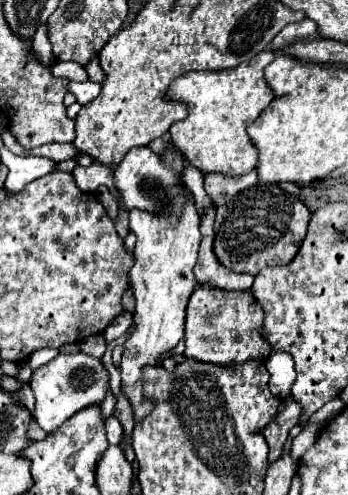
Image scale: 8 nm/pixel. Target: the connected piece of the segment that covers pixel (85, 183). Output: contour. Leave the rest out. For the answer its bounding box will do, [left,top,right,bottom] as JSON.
[72,163,118,198]

